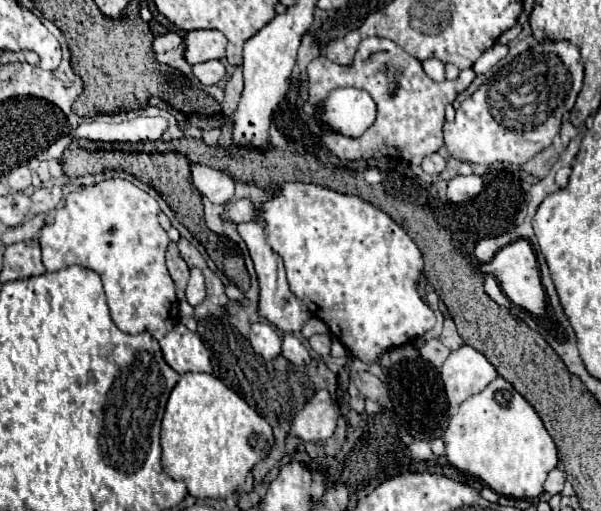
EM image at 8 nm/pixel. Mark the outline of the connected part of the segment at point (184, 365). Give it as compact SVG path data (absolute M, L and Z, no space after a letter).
M175 325L163 339L159 339L163 359L173 367L179 375L195 371L195 373L211 373L209 351L199 339L197 333L191 333L185 325Z

